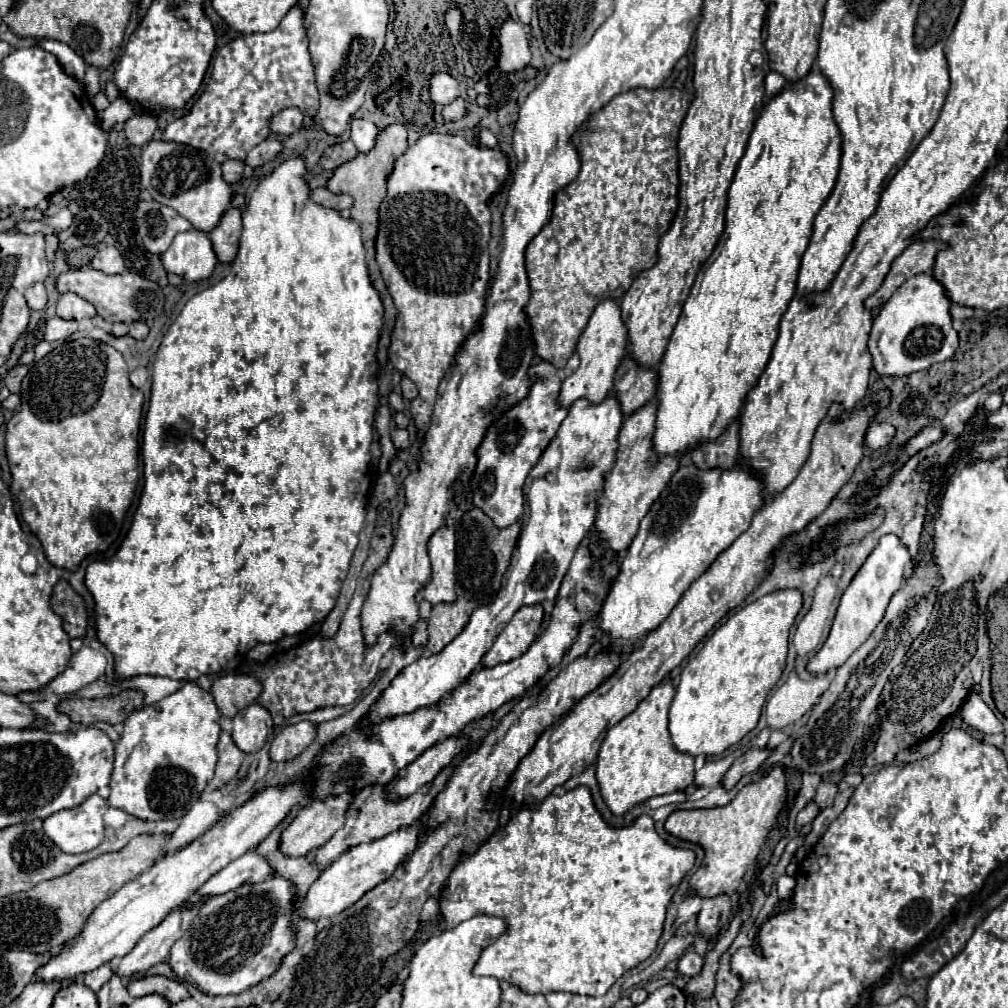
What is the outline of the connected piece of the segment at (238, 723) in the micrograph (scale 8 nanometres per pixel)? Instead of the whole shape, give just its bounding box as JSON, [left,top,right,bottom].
[233,704,273,752]

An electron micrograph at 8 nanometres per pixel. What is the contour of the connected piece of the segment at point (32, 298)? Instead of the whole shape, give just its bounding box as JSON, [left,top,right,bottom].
[25,282,47,310]

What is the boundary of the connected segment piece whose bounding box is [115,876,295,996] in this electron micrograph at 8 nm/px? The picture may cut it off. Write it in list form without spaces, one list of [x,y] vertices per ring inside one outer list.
[[[271,876],[255,886],[239,886],[227,894],[213,896],[201,908],[177,908],[121,958],[115,974],[119,978],[129,978],[167,960],[179,980],[197,986],[205,994],[241,994],[271,976],[279,968],[283,956],[293,950],[293,894],[295,888],[291,882]]]

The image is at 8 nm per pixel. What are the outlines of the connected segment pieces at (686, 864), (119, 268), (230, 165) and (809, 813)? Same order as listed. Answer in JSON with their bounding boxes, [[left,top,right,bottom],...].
[[439,786,695,996],[89,246,125,274],[221,160,243,184],[797,802,819,830]]

